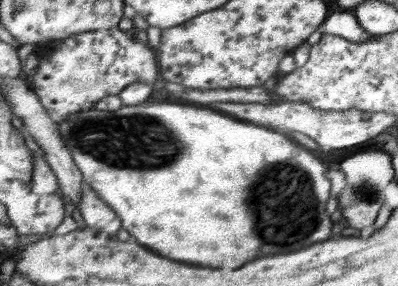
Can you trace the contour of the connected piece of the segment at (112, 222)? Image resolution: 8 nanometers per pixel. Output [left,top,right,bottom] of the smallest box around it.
[78,185,120,236]

